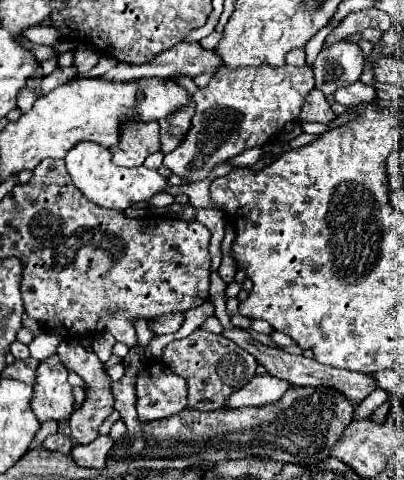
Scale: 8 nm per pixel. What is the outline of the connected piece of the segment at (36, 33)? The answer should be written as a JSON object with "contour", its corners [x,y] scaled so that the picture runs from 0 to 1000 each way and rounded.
{"contour":[[[77,54],[77,63],[62,63],[62,79],[87,92],[111,92],[111,96],[131,96],[136,88],[151,83],[146,67],[126,54]]]}

